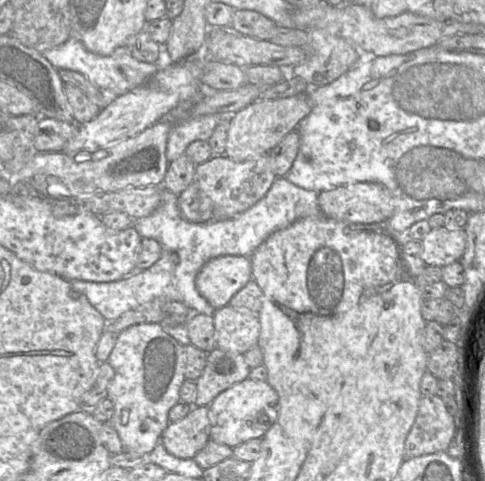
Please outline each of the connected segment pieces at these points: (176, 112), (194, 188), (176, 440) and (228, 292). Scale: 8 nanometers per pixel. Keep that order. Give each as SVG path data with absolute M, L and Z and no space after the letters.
M179 105L162 119L171 121L173 124L166 147L168 163L185 154L186 148L192 142L208 141L217 125L223 120L227 120L226 116L217 114L189 117L188 110L191 106Z
M194 182L178 195L178 208L182 217L189 222L213 221L213 202Z
M192 406L187 416L168 424L160 442L173 456L193 459L209 441L209 429L209 407Z
M221 256L201 268L195 285L199 294L217 310L229 305L231 298L251 280L250 257Z

